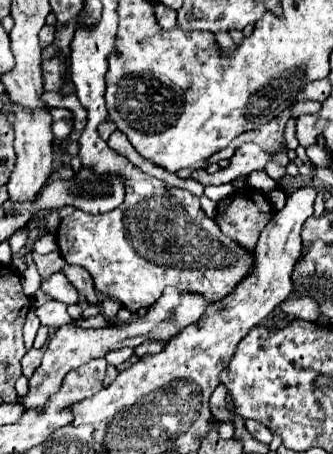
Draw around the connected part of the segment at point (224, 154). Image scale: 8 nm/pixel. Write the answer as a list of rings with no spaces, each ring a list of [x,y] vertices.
[[[292,107],[288,111],[284,111],[284,115],[280,115],[280,119],[272,119],[272,123],[266,123],[264,127],[258,127],[256,131],[250,131],[250,133],[244,133],[240,135],[234,143],[230,143],[230,147],[226,147],[224,151],[218,151],[212,159],[208,159],[208,163],[218,163],[220,159],[230,159],[234,155],[234,151],[246,143],[246,141],[254,141],[262,147],[266,147],[268,151],[276,151],[280,145],[282,145],[282,139],[284,139],[284,125],[286,121],[290,119],[290,113],[292,113]]]

